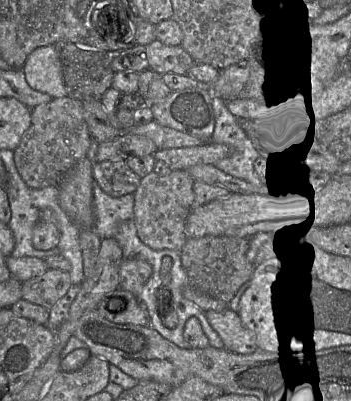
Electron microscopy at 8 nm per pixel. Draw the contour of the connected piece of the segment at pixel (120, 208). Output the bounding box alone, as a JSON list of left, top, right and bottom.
[93,181,134,239]

